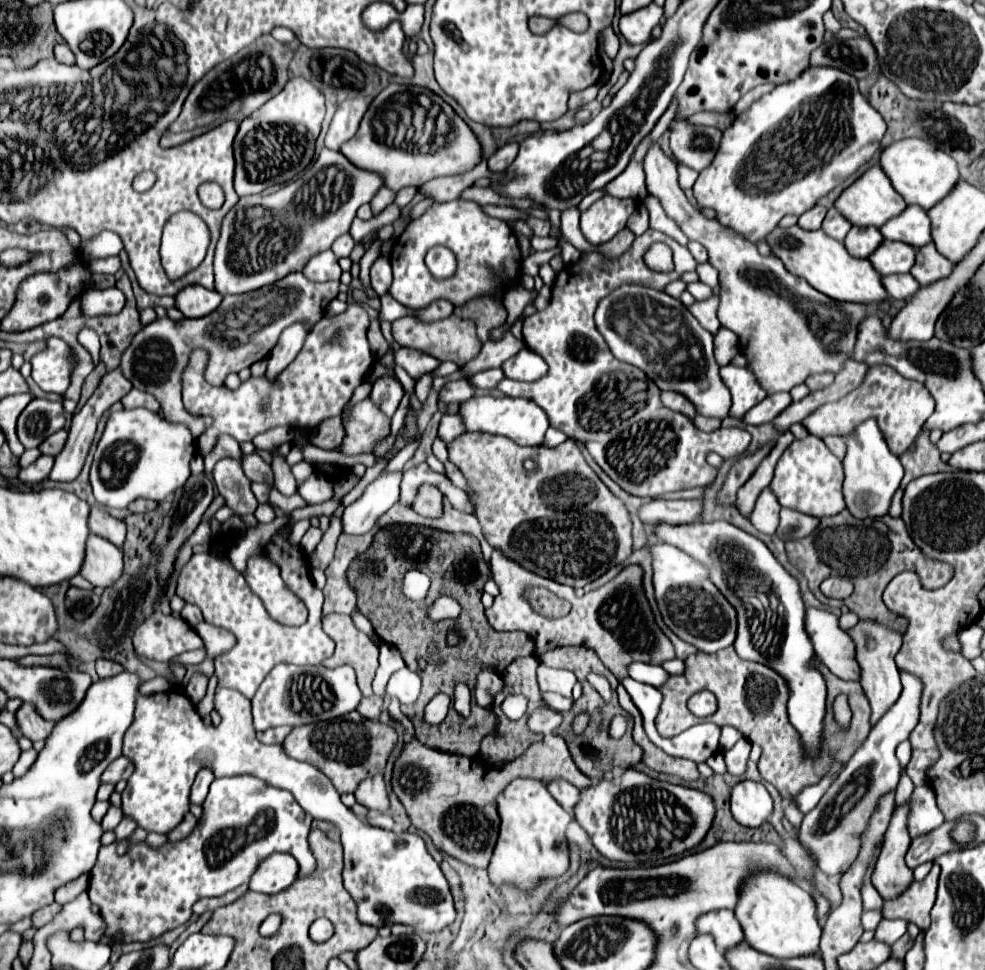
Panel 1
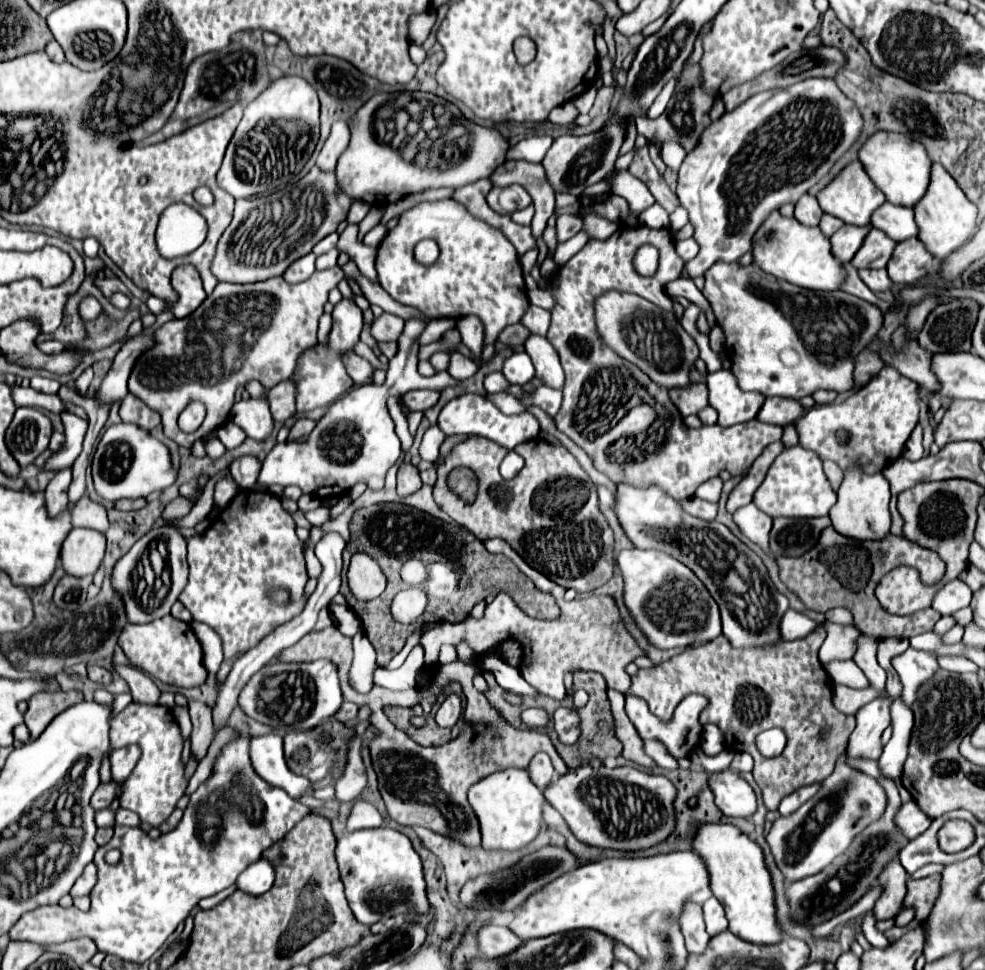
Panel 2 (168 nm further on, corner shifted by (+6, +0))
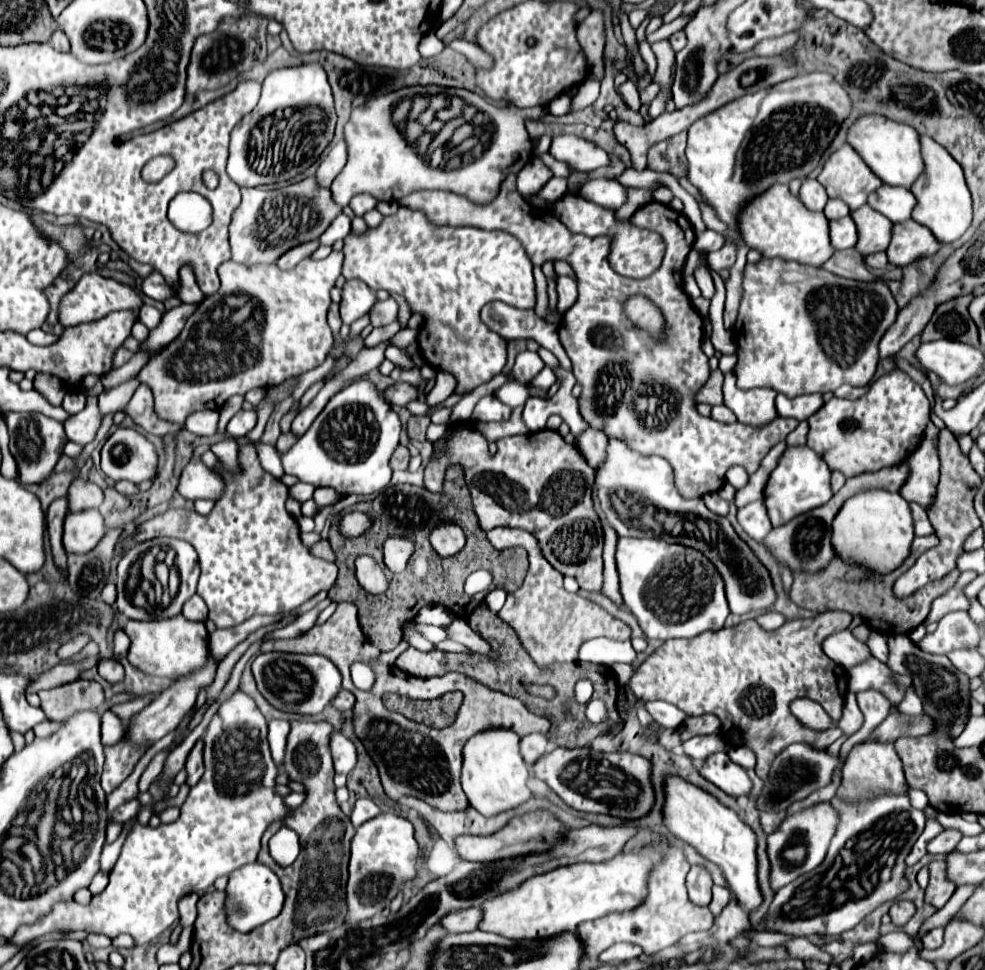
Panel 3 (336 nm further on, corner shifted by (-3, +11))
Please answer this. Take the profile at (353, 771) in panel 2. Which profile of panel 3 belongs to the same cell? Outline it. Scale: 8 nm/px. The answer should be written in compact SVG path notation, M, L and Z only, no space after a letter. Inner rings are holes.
M335 731L331 737L331 753L335 771L341 775L349 775L357 767L357 749L351 739L347 739L341 731Z

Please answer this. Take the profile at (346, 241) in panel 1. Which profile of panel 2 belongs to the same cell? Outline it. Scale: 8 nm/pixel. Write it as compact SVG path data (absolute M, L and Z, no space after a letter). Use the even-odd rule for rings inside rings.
M332 232L332 234L328 234L326 238L322 238L316 246L314 246L314 254L316 256L320 256L320 254L326 254L326 252L330 252L332 248L336 248L336 242L338 242L338 232Z

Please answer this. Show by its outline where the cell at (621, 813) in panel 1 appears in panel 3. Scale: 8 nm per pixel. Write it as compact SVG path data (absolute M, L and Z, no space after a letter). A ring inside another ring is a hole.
M591 747L555 749L541 757L533 771L545 781L571 809L581 813L611 815L623 821L635 821L651 813L655 789L651 785L651 761L635 753L603 753Z

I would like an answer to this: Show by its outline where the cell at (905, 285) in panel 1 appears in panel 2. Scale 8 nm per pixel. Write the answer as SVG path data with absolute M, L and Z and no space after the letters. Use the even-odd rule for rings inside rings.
M882 268L880 270L858 270L858 274L872 292L886 292L892 286L892 280L888 278L886 270L882 270Z

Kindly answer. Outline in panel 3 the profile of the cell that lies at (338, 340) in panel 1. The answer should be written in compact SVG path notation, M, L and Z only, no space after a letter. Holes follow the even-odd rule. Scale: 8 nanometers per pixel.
M349 279L343 285L339 313L342 323L351 325L363 317L375 303L375 291L371 291L363 281Z

